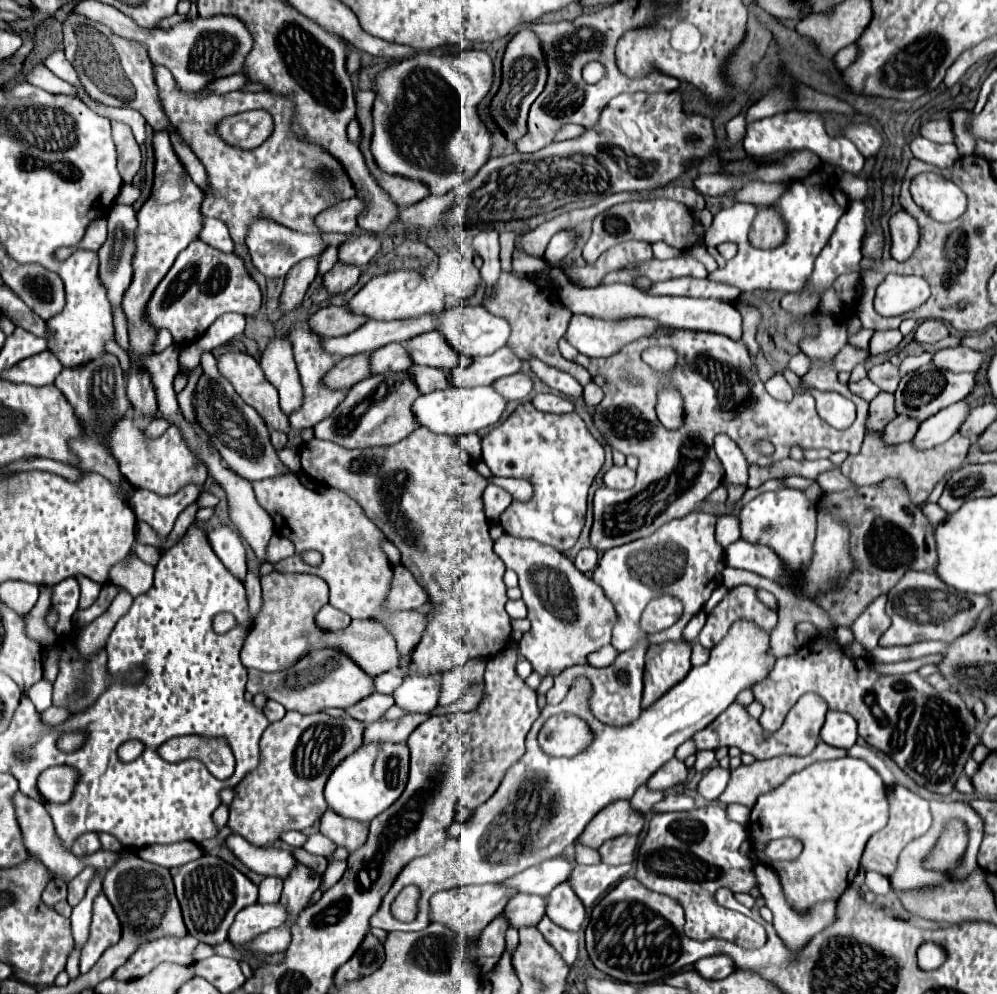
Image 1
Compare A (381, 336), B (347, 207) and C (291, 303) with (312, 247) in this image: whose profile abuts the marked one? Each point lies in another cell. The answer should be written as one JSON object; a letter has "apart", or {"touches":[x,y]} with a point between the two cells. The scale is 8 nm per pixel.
{"A":"apart","B":{"touches":[336,232]},"C":{"touches":[299,261]}}

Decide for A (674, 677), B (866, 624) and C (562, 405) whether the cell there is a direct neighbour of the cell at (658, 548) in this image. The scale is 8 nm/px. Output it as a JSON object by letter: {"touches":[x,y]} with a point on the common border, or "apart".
{"A":{"touches":[665,640]},"B":"apart","C":"apart"}

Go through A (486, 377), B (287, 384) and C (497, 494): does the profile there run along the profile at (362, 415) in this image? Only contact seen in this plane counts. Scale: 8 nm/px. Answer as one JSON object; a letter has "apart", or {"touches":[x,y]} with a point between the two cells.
{"A":"apart","B":"apart","C":"apart"}

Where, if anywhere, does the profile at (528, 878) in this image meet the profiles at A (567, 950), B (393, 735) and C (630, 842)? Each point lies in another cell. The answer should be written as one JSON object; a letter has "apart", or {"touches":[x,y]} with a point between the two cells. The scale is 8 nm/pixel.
{"A":"apart","B":"apart","C":"apart"}

